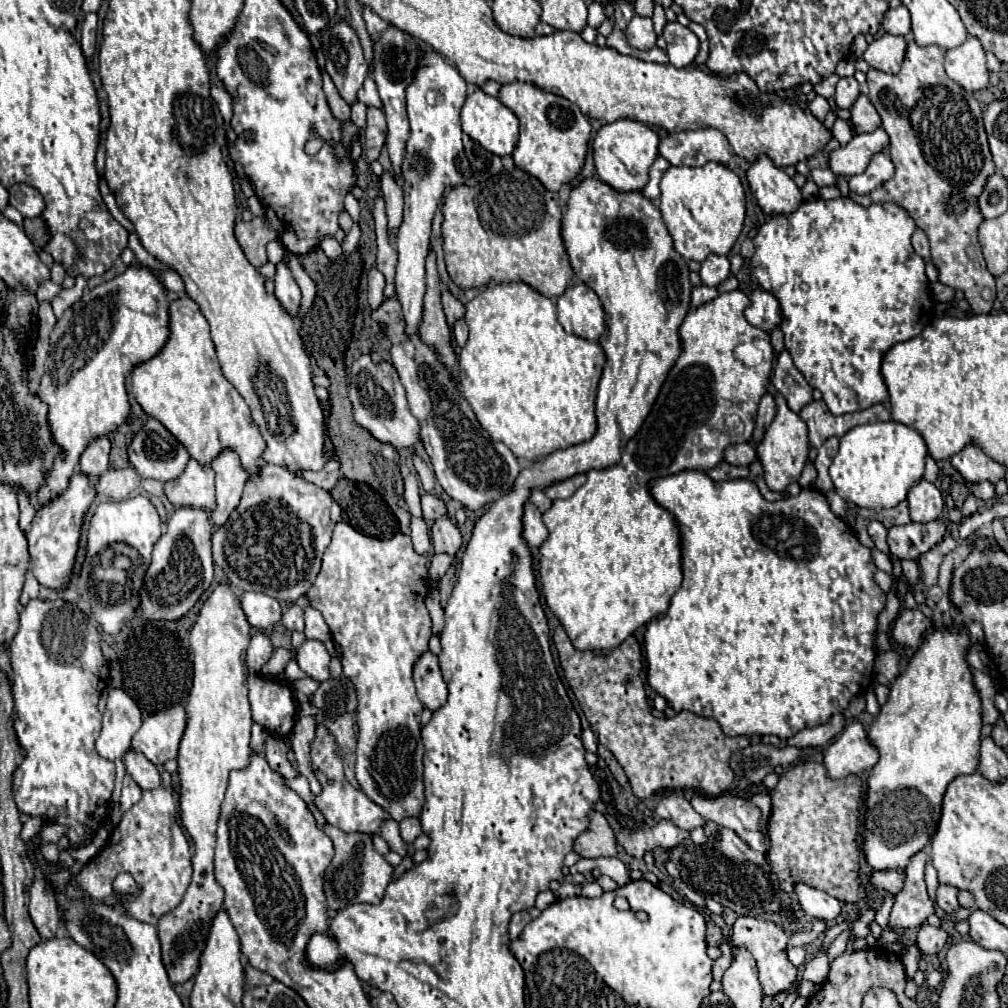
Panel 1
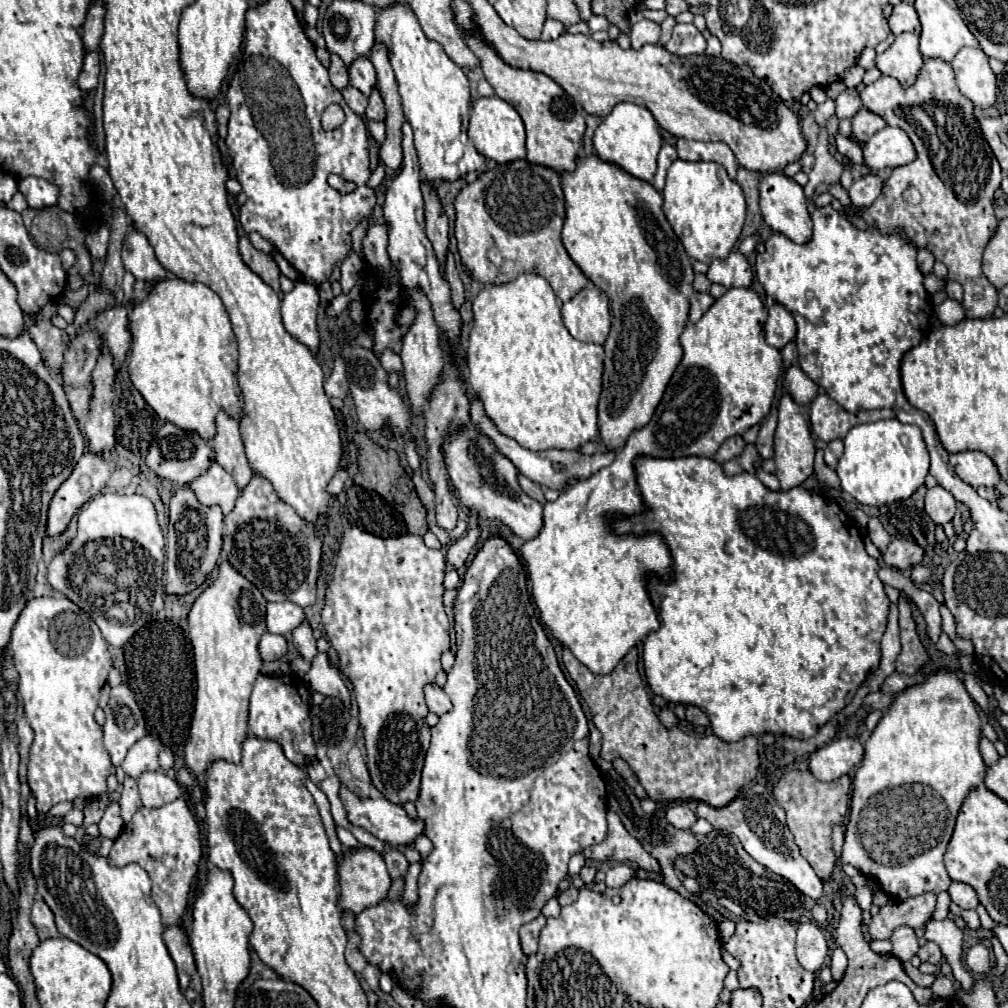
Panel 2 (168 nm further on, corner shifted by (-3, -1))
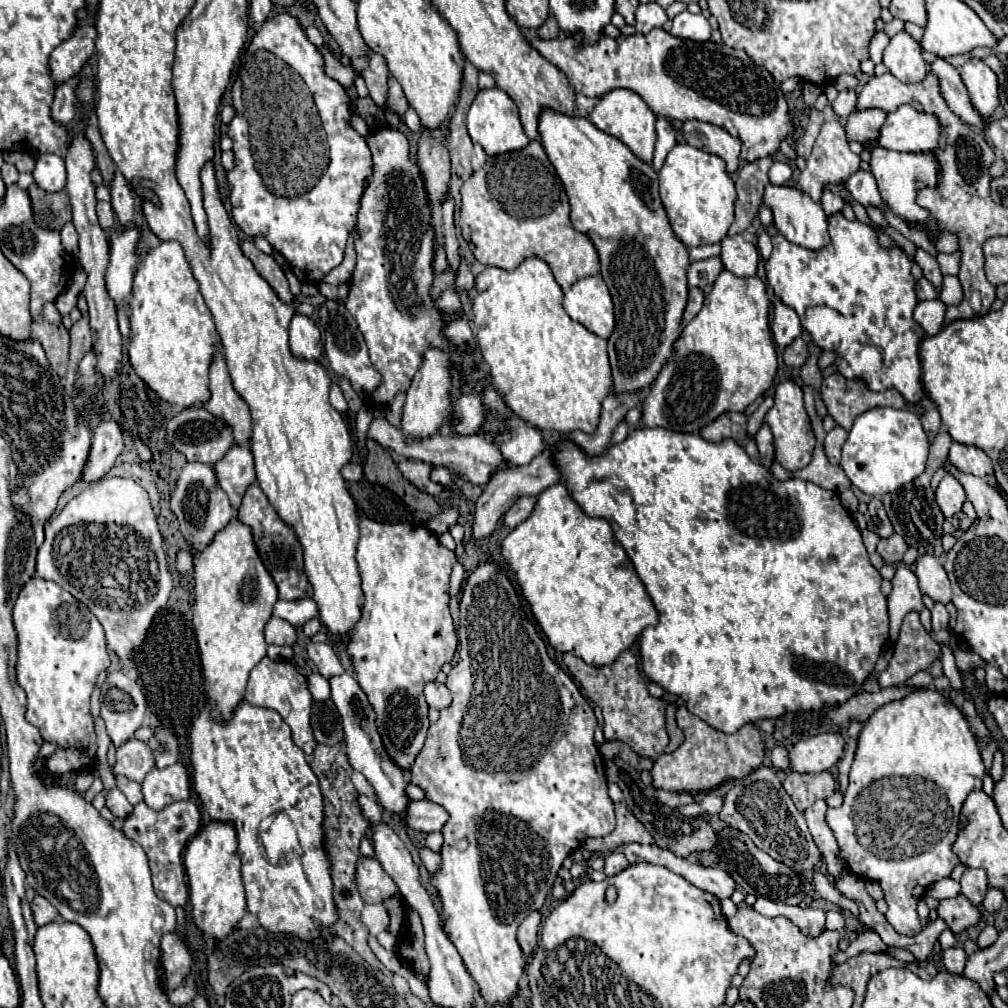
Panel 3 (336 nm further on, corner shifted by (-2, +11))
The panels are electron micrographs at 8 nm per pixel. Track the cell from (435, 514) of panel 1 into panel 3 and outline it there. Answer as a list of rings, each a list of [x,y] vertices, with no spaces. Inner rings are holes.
[[[403,460],[403,462],[399,462],[399,470],[419,490],[423,490],[427,494],[433,494],[433,496],[443,492],[443,486],[429,480],[429,470],[431,470],[429,464],[425,464],[421,460]]]

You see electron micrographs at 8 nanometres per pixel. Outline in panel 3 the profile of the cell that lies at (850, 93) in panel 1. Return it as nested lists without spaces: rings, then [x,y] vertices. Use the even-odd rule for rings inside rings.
[[[851,88],[851,90],[839,92],[839,96],[833,100],[831,106],[833,106],[833,110],[835,110],[837,116],[847,118],[851,112],[855,112],[855,106],[857,106],[857,94],[855,94],[855,90]]]

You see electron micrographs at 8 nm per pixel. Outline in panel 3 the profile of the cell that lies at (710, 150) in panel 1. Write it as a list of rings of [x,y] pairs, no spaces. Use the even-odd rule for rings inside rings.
[[[689,120],[683,124],[681,128],[683,138],[687,144],[709,152],[709,154],[717,154],[727,162],[727,172],[735,172],[739,168],[739,150],[741,144],[737,138],[733,138],[727,130],[707,124],[707,122],[699,122],[699,120]]]

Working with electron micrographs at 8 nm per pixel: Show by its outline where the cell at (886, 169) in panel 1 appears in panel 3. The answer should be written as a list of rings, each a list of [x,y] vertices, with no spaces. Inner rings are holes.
[[[857,170],[855,174],[849,176],[845,186],[851,192],[853,200],[861,202],[863,206],[877,206],[877,208],[881,208],[881,194],[879,194],[877,180],[875,180],[871,170],[869,172]]]

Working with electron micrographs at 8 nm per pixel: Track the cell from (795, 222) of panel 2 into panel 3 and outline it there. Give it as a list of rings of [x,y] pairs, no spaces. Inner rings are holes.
[[[767,184],[763,196],[763,204],[771,208],[773,212],[773,222],[777,230],[793,244],[799,244],[803,248],[815,250],[823,248],[827,244],[827,216],[821,210],[817,202],[811,200],[811,196],[803,190],[797,190],[793,186],[777,186],[777,184]]]

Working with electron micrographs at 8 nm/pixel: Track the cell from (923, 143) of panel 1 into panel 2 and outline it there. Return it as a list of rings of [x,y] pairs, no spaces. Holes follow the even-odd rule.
[[[926,60],[914,86],[902,88],[898,80],[882,76],[864,88],[860,98],[864,108],[884,118],[886,124],[904,128],[918,152],[912,164],[892,170],[878,200],[860,216],[878,232],[900,230],[916,248],[932,244],[934,248],[928,250],[946,264],[948,278],[964,288],[966,318],[990,318],[998,292],[982,272],[982,252],[998,228],[992,198],[1002,174],[974,118],[974,104],[956,88],[952,66]]]

